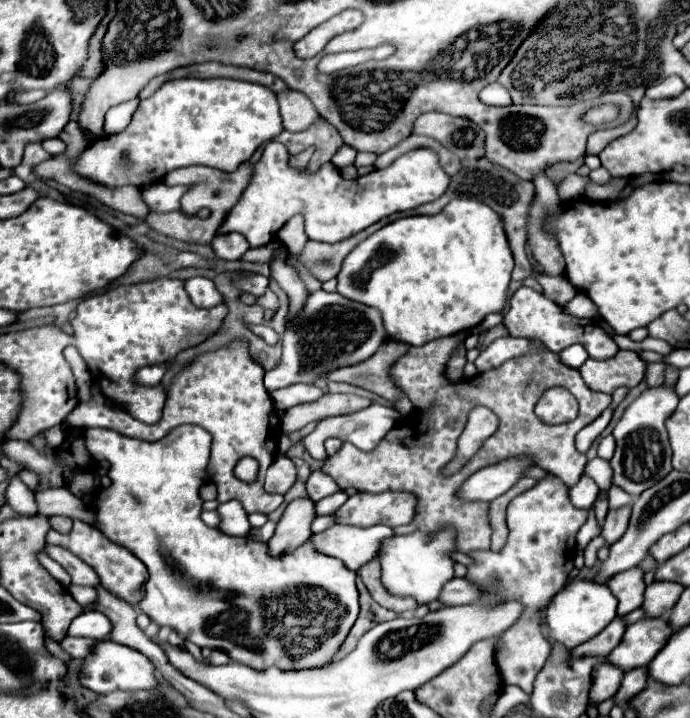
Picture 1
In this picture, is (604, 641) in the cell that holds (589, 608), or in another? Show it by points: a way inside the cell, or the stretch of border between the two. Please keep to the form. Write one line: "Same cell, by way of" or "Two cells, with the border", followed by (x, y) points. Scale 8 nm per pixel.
Two cells, with the border (569, 651), (579, 646), (579, 644), (584, 644), (587, 640), (593, 638), (593, 636), (599, 634), (599, 632), (602, 632), (616, 617)

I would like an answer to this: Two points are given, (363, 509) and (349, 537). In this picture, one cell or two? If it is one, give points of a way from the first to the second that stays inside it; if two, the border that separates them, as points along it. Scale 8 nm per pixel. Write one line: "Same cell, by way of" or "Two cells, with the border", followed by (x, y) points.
Two cells, with the border (336, 523), (340, 525), (347, 525), (350, 527), (359, 528), (370, 528), (373, 526), (385, 525), (390, 526), (392, 529), (394, 529)

